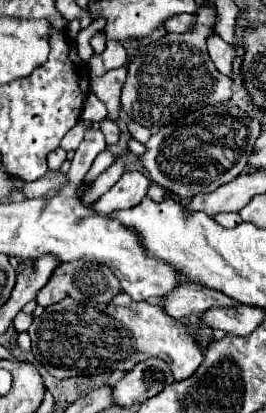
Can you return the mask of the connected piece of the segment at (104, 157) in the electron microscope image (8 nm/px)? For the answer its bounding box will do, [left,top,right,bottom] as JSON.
[84,149,114,181]

